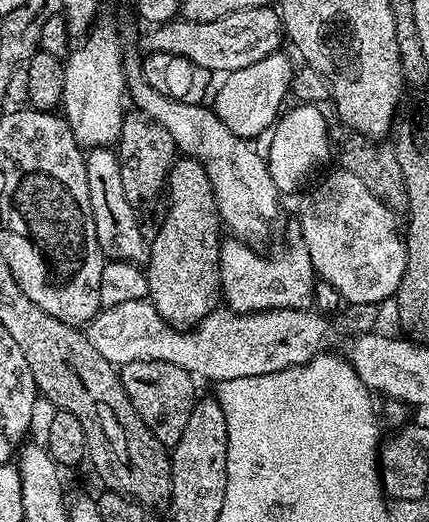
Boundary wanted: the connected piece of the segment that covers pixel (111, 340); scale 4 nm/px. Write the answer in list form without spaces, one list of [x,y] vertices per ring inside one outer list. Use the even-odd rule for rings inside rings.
[[[139,299],[103,308],[86,324],[86,334],[90,345],[94,345],[94,349],[98,349],[98,353],[102,353],[102,357],[106,357],[106,361],[113,365],[123,365],[130,361],[166,361],[170,365],[186,369],[197,380],[213,379],[213,384],[219,385],[222,381],[234,381],[234,377],[262,376],[265,373],[299,367],[308,363],[316,354],[321,354],[325,350],[324,338],[329,335],[330,329],[327,321],[314,312],[315,310],[309,308],[288,308],[241,315],[231,309],[217,309],[211,311],[195,327],[181,329],[171,327],[148,299]]]

